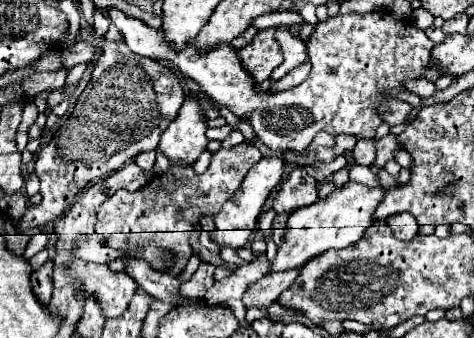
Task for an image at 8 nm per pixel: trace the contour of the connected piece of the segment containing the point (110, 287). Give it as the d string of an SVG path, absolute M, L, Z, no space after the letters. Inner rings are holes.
M76 261L70 273L84 283L84 293L96 291L106 317L120 317L138 289L126 271L110 271L106 265Z

